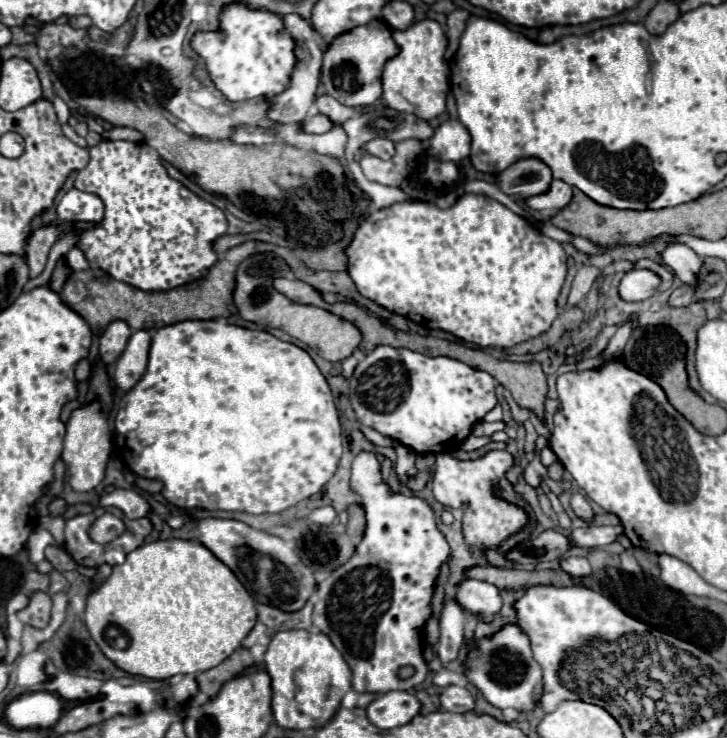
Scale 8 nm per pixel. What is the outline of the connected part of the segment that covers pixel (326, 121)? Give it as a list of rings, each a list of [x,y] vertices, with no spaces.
[[[316,112],[316,114],[310,114],[302,124],[300,124],[300,132],[306,132],[306,134],[324,134],[332,128],[332,122],[326,114],[322,112]]]

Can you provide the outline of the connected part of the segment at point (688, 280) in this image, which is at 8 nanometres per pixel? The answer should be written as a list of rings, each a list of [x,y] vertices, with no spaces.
[[[672,244],[660,252],[660,258],[662,264],[672,268],[678,280],[682,280],[684,284],[696,284],[696,272],[700,270],[702,258],[696,252],[692,252],[692,248],[684,244]]]

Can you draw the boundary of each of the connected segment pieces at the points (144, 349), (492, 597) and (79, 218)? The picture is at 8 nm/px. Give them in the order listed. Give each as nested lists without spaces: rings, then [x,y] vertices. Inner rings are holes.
[[[146,330],[134,332],[128,340],[126,350],[116,362],[114,382],[118,388],[128,392],[144,376],[148,364],[148,350],[150,350],[150,334]]]
[[[462,580],[456,584],[456,602],[482,622],[492,622],[504,600],[494,584],[480,580]]]
[[[72,188],[64,194],[56,212],[64,222],[100,222],[104,216],[104,204],[98,196]]]

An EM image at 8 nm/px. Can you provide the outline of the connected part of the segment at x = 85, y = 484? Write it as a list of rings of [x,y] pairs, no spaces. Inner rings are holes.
[[[94,402],[90,406],[82,406],[72,412],[68,424],[66,424],[66,438],[64,438],[64,452],[62,460],[66,464],[66,478],[72,490],[76,492],[90,492],[94,490],[106,472],[106,464],[112,451],[110,428],[100,412],[100,404]]]

